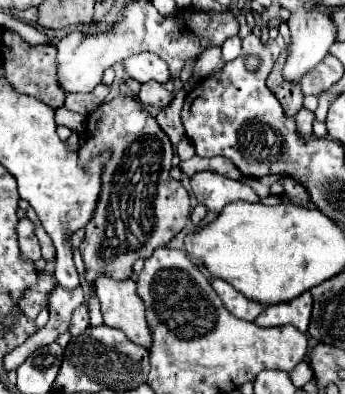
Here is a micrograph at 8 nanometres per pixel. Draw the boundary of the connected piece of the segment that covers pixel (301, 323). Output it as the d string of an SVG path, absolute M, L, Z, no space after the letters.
M305 291L303 295L295 297L287 303L277 303L267 307L253 323L259 327L279 327L279 325L293 325L301 333L307 331L309 317L311 317L311 293Z

